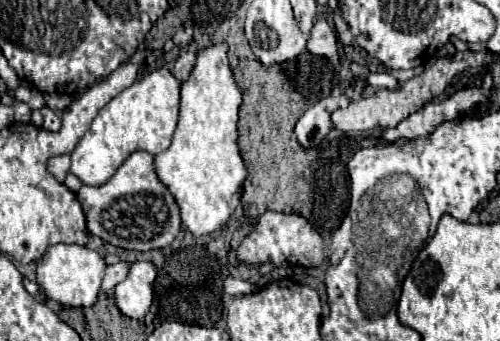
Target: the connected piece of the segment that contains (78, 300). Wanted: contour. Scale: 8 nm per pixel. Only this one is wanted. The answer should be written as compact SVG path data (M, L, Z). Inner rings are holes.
M76 243L50 245L44 257L36 261L36 275L40 289L44 289L48 299L54 299L66 307L92 307L100 295L104 269L106 263L100 253Z

